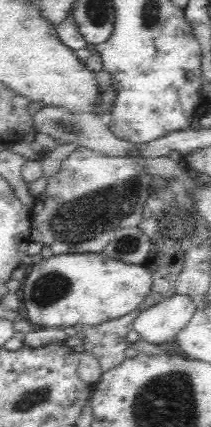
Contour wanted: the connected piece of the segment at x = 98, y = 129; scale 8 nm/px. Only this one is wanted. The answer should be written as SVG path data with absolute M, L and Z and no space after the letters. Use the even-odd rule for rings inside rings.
M43 107L33 116L36 133L43 133L51 136L61 144L75 143L109 157L125 157L131 153L136 145L125 140L120 140L111 132L108 121L98 114L77 113L71 114L59 107Z

